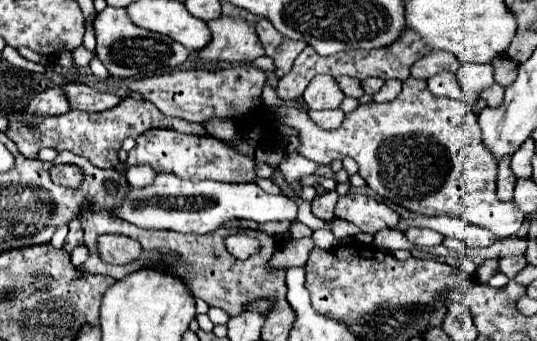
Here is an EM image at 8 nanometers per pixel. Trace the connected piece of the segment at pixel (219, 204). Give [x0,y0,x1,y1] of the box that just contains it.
[114,174,298,234]

